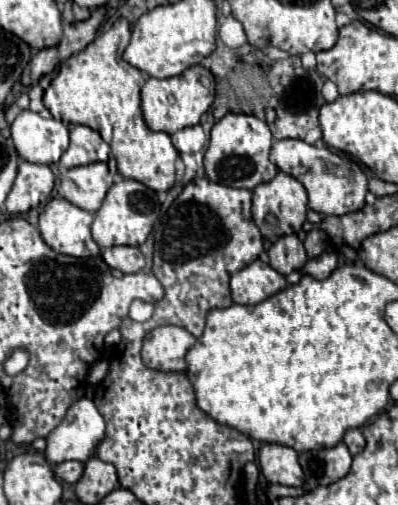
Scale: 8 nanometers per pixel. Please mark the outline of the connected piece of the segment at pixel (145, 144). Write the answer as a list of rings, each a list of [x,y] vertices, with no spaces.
[[[119,18],[111,30],[99,34],[87,48],[71,56],[61,66],[57,78],[45,90],[43,102],[51,110],[55,120],[63,124],[83,124],[97,130],[109,144],[113,126],[121,124],[121,142],[131,142],[131,162],[117,162],[117,172],[123,178],[139,180],[147,188],[161,192],[169,190],[175,182],[175,160],[179,152],[171,144],[171,136],[165,132],[153,132],[147,128],[141,114],[141,88],[145,84],[143,74],[127,64],[121,54],[131,38],[129,22]]]

